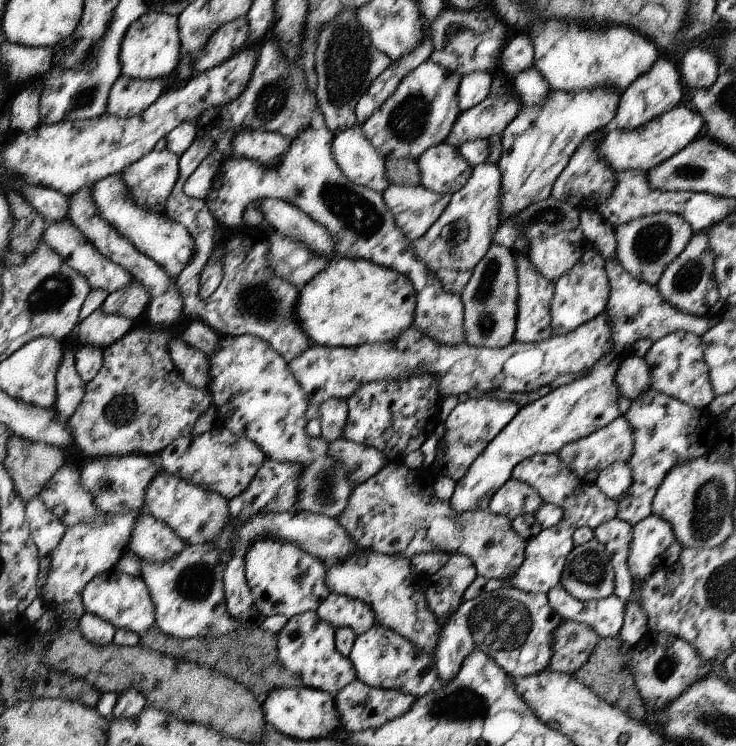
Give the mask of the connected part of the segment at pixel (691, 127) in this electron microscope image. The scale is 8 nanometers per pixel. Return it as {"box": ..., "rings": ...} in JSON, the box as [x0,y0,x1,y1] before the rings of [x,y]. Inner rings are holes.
{"box":[598,104,705,175],"rings":[[[678,104],[661,116],[656,116],[654,120],[646,122],[642,127],[627,130],[609,125],[603,129],[602,138],[598,140],[598,156],[602,156],[606,164],[610,164],[610,168],[619,175],[626,170],[636,173],[656,168],[664,160],[680,152],[690,141],[705,133],[705,122],[695,109],[691,110],[688,106]]]}

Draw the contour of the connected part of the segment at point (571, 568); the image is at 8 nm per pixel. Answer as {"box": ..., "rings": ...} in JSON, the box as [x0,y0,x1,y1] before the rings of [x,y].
{"box":[559,538,614,602],"rings":[[[593,538],[574,546],[562,568],[559,584],[582,602],[608,598],[614,593],[614,567],[604,544]]]}

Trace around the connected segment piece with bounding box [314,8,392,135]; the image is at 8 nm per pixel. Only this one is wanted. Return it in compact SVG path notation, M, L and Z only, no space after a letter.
M358 8L344 10L334 16L334 20L326 22L316 40L317 86L314 92L321 121L335 135L357 124L355 106L358 99L364 96L373 80L392 62L386 54L372 46L371 36L356 18L356 10Z

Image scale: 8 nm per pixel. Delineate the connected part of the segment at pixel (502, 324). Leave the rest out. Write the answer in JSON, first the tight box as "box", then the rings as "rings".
{"box":[461,244,518,348],"rings":[[[492,244],[486,256],[474,267],[461,297],[466,344],[476,348],[506,348],[512,344],[518,314],[518,276],[516,258],[511,250],[500,244]]]}

